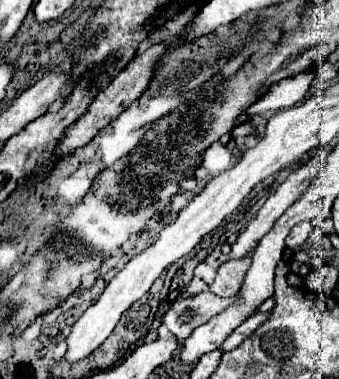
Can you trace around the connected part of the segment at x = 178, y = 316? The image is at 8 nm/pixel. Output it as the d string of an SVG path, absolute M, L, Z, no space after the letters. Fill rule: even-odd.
M201 292L191 298L179 298L163 316L163 324L167 330L177 338L187 338L195 326L201 326L203 322L209 322L215 314L223 312L229 304L233 304L237 298L221 298L211 292Z

